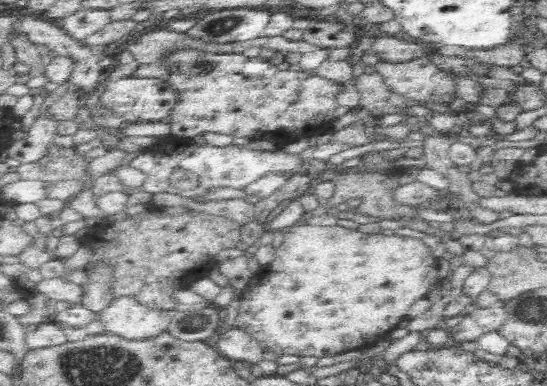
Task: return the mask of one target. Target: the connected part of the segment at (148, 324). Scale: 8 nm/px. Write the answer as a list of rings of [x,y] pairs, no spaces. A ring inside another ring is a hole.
[[[120,297],[104,309],[100,320],[106,331],[127,341],[152,340],[168,332],[176,308],[160,310],[140,305],[131,297]]]

